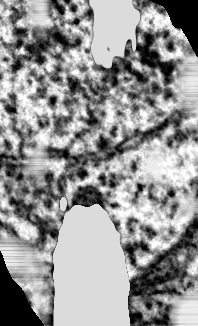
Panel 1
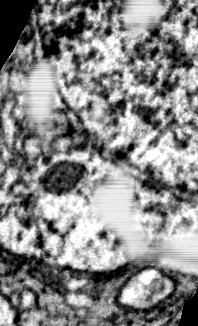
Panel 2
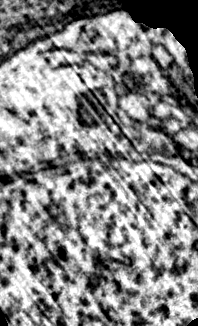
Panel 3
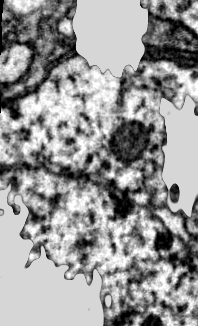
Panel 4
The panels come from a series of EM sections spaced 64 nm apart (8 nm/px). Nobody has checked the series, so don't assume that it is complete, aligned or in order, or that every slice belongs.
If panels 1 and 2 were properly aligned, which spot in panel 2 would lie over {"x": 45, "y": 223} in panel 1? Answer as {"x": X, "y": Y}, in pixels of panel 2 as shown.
{"x": 19, "y": 155}

